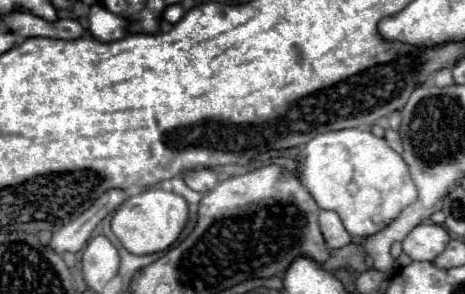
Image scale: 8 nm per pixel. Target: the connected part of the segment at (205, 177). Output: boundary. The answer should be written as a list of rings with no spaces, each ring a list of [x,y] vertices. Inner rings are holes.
[[[194,169],[184,173],[184,181],[192,191],[198,193],[208,193],[210,189],[214,189],[214,185],[218,185],[218,175],[212,169]]]

